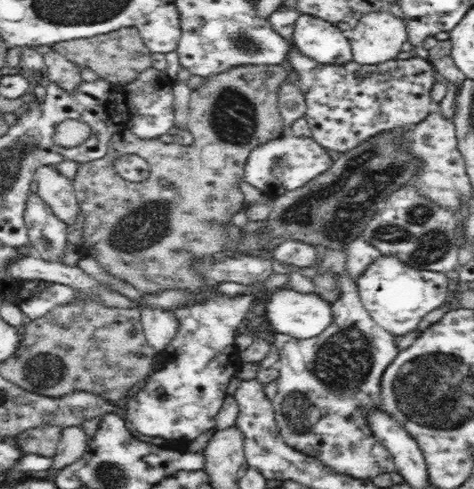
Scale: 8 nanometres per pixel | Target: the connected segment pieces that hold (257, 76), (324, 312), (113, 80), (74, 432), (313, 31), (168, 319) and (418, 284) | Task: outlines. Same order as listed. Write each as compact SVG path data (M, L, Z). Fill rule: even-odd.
M242 65L234 67L226 72L213 75L212 77L206 77L204 83L197 89L192 90L189 101L189 118L187 130L192 133L194 142L190 142L190 146L181 146L178 142L161 142L156 139L140 139L137 138L134 133L122 128L121 131L116 132L112 136L110 142L107 145L107 153L103 158L84 162L81 164L80 170L76 172L74 176L73 187L75 188L75 195L79 202L80 210L86 212L86 208L94 208L90 214L85 214L85 224L88 224L88 228L85 228L85 232L90 230L90 238L94 244L84 244L78 249L80 256L93 256L98 260L105 268L108 274L113 274L116 278L121 278L126 284L131 284L136 290L144 293L160 292L160 290L168 290L168 288L182 288L189 290L189 292L196 292L207 287L206 280L196 273L196 269L190 267L190 262L194 260L200 260L200 258L210 258L210 256L217 256L224 250L224 246L229 242L229 234L227 230L223 229L222 222L231 222L232 216L239 210L246 209L246 202L242 191L236 188L235 184L238 184L243 179L243 167L246 166L247 158L252 150L266 144L266 142L272 142L276 138L280 138L285 130L284 122L278 109L278 92L277 88L286 82L290 82L293 77L290 74L290 70L284 65ZM124 154L137 154L141 158L146 160L149 165L149 178L142 182L129 182L121 178L114 169L114 160L124 156Z
M282 289L273 292L266 298L265 315L274 333L282 333L298 340L305 340L322 334L330 326L330 322L334 320L330 306L328 301L316 293L304 294L294 290Z
M137 28L118 29L90 38L79 38L73 41L57 42L52 50L70 59L78 67L86 67L96 73L100 79L112 84L114 94L129 82L136 79L143 70L152 67L152 52L144 44Z
M66 426L52 457L52 470L60 470L77 460L80 460L88 448L90 438L86 436L81 426Z
M301 14L296 21L292 40L307 57L322 65L343 65L354 61L345 32L316 16Z
M142 307L140 311L146 340L156 352L162 354L178 330L178 319L174 311L158 307Z
M393 254L378 256L356 278L356 284L362 305L376 324L393 336L402 336L416 330L422 318L446 303L447 296L451 294L445 273L416 269Z

